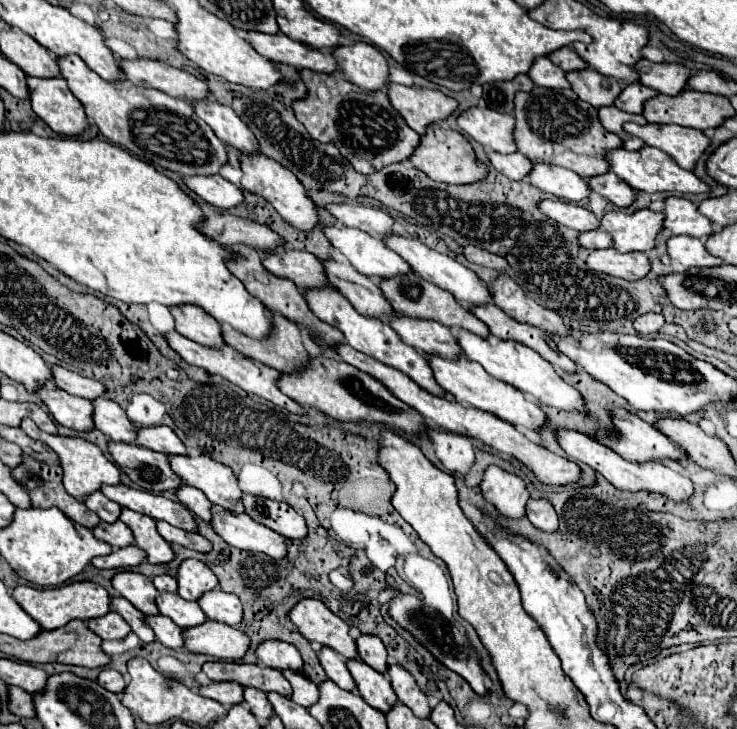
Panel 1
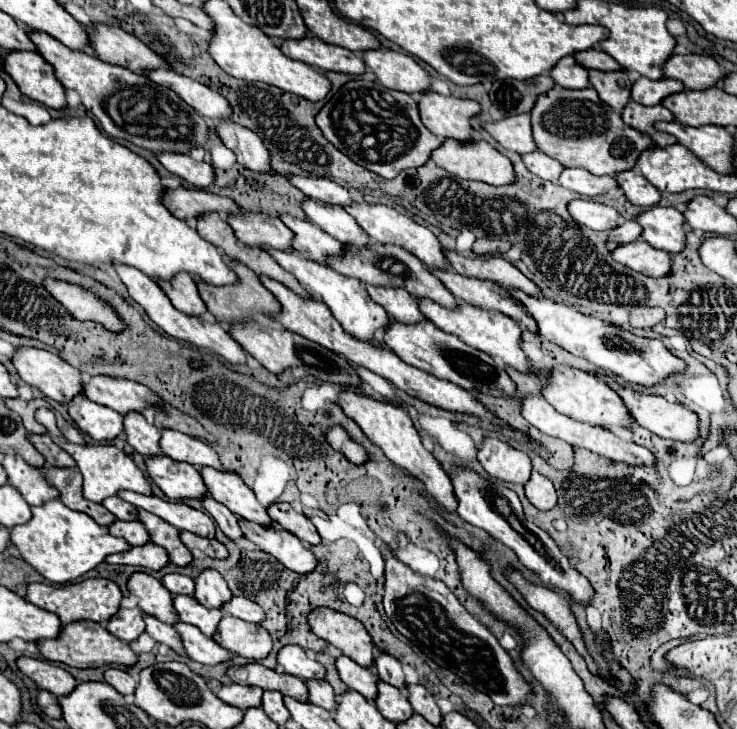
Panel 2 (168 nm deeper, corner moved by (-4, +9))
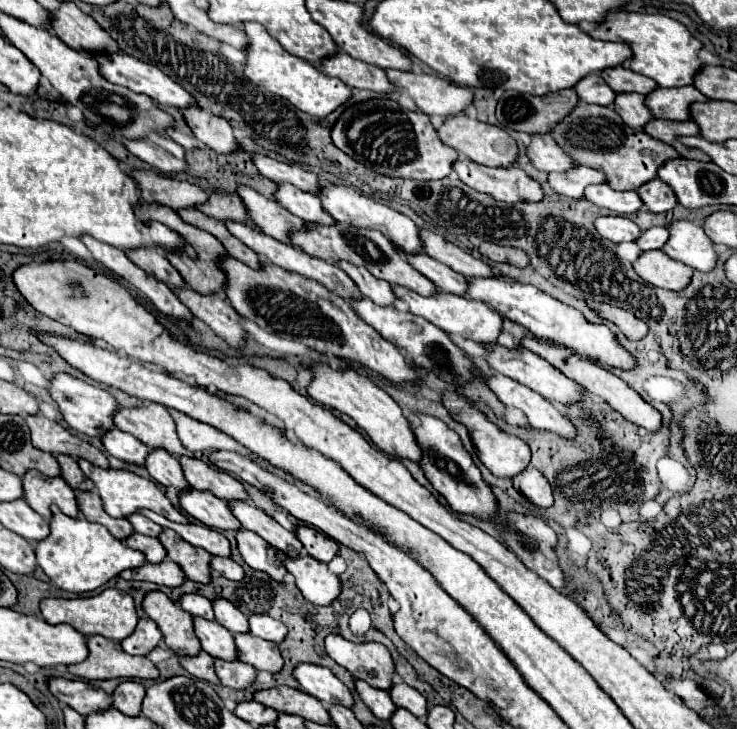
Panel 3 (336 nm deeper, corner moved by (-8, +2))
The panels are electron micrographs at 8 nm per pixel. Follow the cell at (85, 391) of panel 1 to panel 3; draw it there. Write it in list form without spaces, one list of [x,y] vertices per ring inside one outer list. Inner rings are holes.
[[[157,402],[139,408],[119,408],[113,414],[113,424],[119,430],[139,438],[149,448],[165,448],[175,456],[191,456],[191,452],[177,438],[171,414]]]

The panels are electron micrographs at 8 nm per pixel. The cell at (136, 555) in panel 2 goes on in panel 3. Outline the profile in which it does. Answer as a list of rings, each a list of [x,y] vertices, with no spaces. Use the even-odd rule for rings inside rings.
[[[163,560],[159,564],[145,562],[139,568],[123,570],[121,578],[125,578],[125,580],[149,580],[149,582],[155,582],[155,584],[163,584],[163,586],[175,588],[175,586],[179,586],[185,580],[185,574],[175,562]]]

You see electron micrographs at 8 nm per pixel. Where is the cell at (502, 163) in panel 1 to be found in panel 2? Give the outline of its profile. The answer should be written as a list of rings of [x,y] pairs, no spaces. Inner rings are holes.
[[[533,151],[533,153],[529,153],[529,155],[523,155],[523,163],[525,163],[525,167],[527,167],[531,173],[535,173],[537,177],[547,179],[547,181],[551,181],[551,183],[555,183],[555,181],[559,179],[561,171],[565,169],[559,161],[547,157],[547,155],[541,153],[541,151]]]

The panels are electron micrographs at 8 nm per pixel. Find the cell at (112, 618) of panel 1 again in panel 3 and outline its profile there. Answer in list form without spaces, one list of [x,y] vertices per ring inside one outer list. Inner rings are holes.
[[[141,618],[137,622],[133,634],[121,642],[121,648],[127,654],[147,654],[149,650],[153,650],[157,646],[159,640],[161,640],[161,632],[155,626],[155,622],[151,618]]]

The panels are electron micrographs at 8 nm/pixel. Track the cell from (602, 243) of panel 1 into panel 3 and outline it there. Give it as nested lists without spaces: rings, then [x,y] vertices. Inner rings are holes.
[[[655,226],[655,228],[645,230],[645,232],[635,240],[635,244],[639,246],[641,252],[659,250],[659,248],[667,242],[667,238],[669,238],[669,232],[667,232],[665,228],[661,228],[661,226]]]

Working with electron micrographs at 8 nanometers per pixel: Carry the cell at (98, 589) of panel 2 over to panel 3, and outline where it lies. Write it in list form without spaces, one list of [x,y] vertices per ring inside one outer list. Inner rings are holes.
[[[107,588],[103,590],[101,594],[95,594],[95,596],[81,596],[81,598],[73,598],[73,600],[67,600],[67,598],[45,598],[41,600],[41,612],[43,612],[43,618],[51,624],[69,624],[73,626],[77,632],[81,632],[83,636],[91,636],[91,634],[101,634],[105,638],[111,638],[111,640],[123,640],[127,638],[135,624],[137,624],[137,612],[135,612],[135,604],[133,604],[133,598],[123,592],[123,590],[115,590],[115,588]]]

